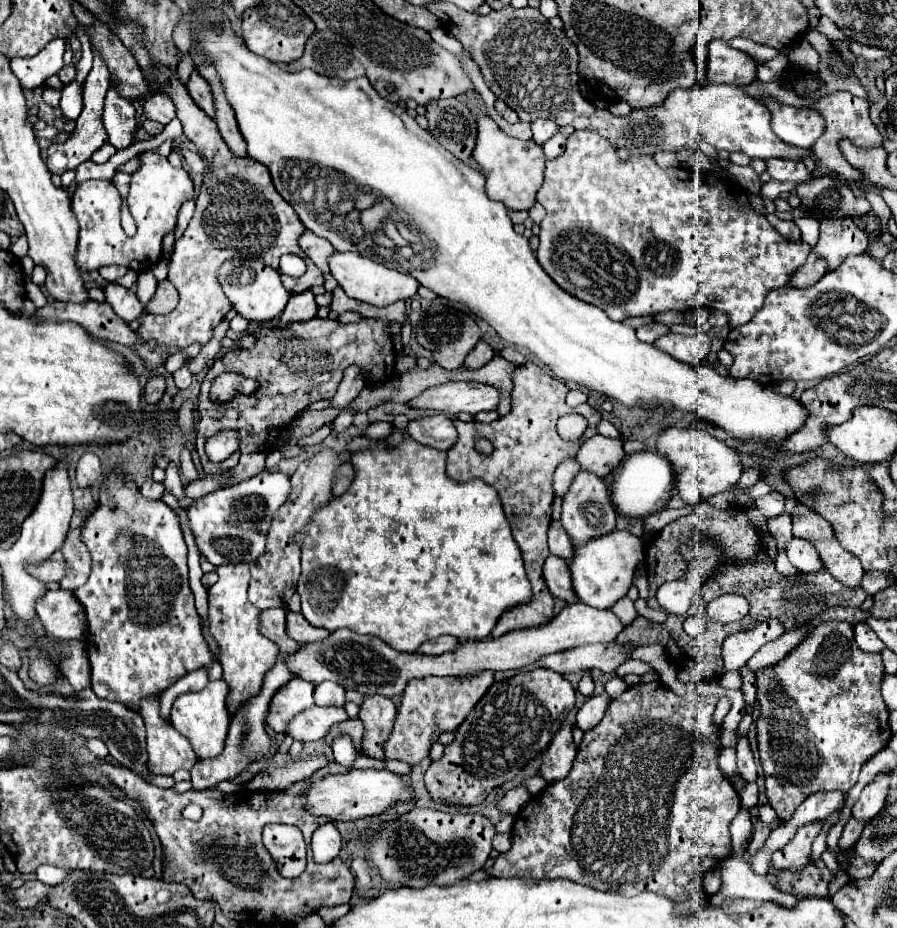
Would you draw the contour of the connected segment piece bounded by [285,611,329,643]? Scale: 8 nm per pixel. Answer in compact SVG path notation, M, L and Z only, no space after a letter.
M289 611L287 615L287 635L295 639L297 643L311 643L311 641L321 641L329 635L327 629L319 629L307 623L303 613L293 613Z

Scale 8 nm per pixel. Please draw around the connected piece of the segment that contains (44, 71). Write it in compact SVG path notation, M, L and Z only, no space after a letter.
M53 39L43 51L39 51L31 59L11 59L11 69L21 81L23 89L35 89L45 83L51 75L59 73L63 67L63 53L65 53L65 41Z

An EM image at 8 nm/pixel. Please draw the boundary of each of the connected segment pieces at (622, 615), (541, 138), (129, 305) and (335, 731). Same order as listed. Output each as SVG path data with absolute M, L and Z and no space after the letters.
M623 597L623 599L619 599L617 601L617 605L613 605L611 607L611 611L621 619L621 623L627 627L627 625L631 625L633 623L633 619L639 615L637 611L635 611L635 605L633 605L633 601L629 599L629 597Z
M537 119L531 123L531 131L533 131L533 141L537 145L543 145L547 139L551 139L559 131L559 127L551 119Z
M109 283L105 287L105 297L107 297L107 303L115 309L115 313L123 321L133 321L143 313L143 305L137 299L137 295L131 289L125 289L117 283Z
M347 719L347 721L343 721L343 723L335 725L335 727L333 727L333 729L327 733L325 741L331 745L331 741L333 741L337 735L349 735L349 737L353 739L355 747L361 751L361 739L363 739L363 723L361 723L359 719Z

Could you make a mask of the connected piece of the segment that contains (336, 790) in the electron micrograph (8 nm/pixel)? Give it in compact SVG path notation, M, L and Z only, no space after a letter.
M387 769L375 771L349 771L349 773L337 773L337 775L325 775L323 779L317 779L307 791L305 791L305 809L311 815L327 817L329 821L355 821L369 815L379 815L391 807L395 807L399 801L409 801L409 789L403 783L401 775L391 773Z

